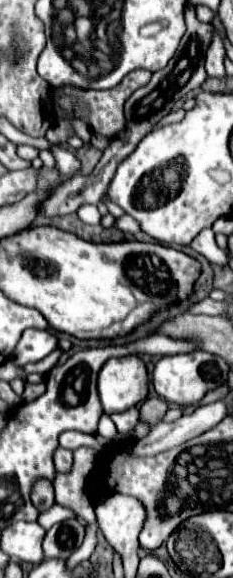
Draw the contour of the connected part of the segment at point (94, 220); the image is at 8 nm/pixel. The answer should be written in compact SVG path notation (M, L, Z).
M81 206L81 210L77 210L77 216L91 226L101 226L101 214L91 212L91 206Z

